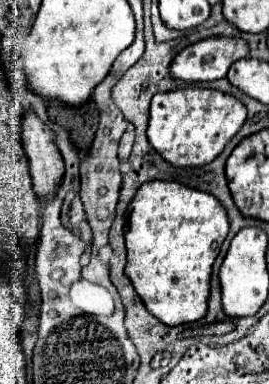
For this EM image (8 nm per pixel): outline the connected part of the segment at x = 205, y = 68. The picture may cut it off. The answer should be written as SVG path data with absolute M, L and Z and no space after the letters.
M208 37L188 45L172 61L172 77L186 83L226 77L230 65L248 55L248 43L240 37Z

